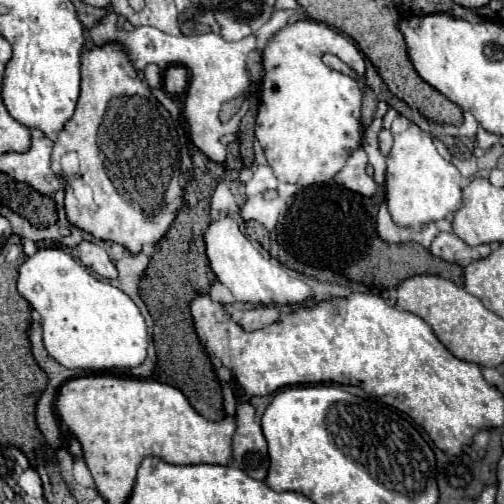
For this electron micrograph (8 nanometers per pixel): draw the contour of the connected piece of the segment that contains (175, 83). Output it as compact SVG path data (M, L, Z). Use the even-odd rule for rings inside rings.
M171 66L165 72L163 88L169 94L181 94L185 90L185 86L187 86L187 68L183 68L183 66Z

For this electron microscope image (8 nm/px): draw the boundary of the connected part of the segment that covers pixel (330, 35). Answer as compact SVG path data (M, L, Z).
M299 20L295 24L289 24L285 28L281 28L269 42L267 46L263 48L263 80L261 80L261 86L259 86L259 110L257 110L257 118L255 118L255 138L259 140L265 156L267 156L267 162L269 166L273 168L275 176L283 182L293 182L293 184L299 184L299 186L313 186L313 184L325 184L325 182L331 182L333 176L343 168L343 164L347 162L347 158L351 156L353 150L357 150L361 146L361 100L363 100L363 94L359 90L359 82L355 82L353 78L341 74L341 72L335 72L331 70L329 66L323 64L321 56L325 54L323 46L321 44L355 44L351 40L347 40L343 34L331 30L327 24L321 24L321 22L313 22L313 20Z

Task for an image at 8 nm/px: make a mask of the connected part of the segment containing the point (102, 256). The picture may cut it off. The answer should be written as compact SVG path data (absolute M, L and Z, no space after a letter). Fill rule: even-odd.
M83 240L77 246L77 256L91 272L99 274L101 278L107 278L107 280L117 278L117 268L109 260L109 254L107 254L107 250L103 246L99 246L95 242L89 242L89 240Z

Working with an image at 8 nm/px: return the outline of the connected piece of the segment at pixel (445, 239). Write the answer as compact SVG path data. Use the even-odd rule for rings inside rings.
M439 232L435 236L435 240L431 242L429 250L433 256L439 256L447 262L455 262L459 266L467 266L473 260L477 260L479 254L481 254L481 258L485 258L491 252L489 244L481 244L481 252L479 252L479 250L471 248L469 244L465 244L461 238L457 238L453 232Z

